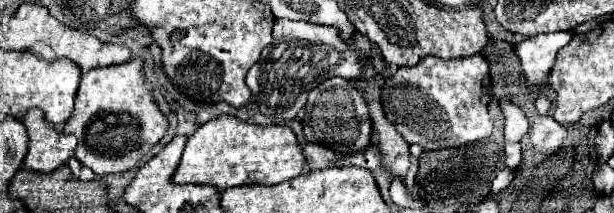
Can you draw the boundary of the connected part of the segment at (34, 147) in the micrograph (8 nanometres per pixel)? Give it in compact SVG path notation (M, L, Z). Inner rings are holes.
M32 107L24 115L22 123L30 137L24 167L38 173L50 173L56 167L64 165L68 157L72 157L78 139L74 135L66 135L62 129L56 129L52 123L48 123L40 107Z

